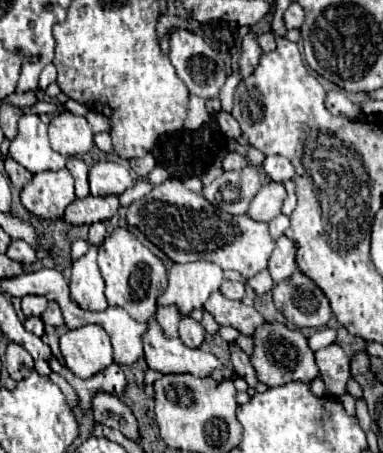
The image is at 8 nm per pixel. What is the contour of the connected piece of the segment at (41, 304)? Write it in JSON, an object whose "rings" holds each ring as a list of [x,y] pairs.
{"rings":[[[24,296],[22,298],[22,312],[26,318],[40,316],[48,306],[48,300],[44,296]]]}

